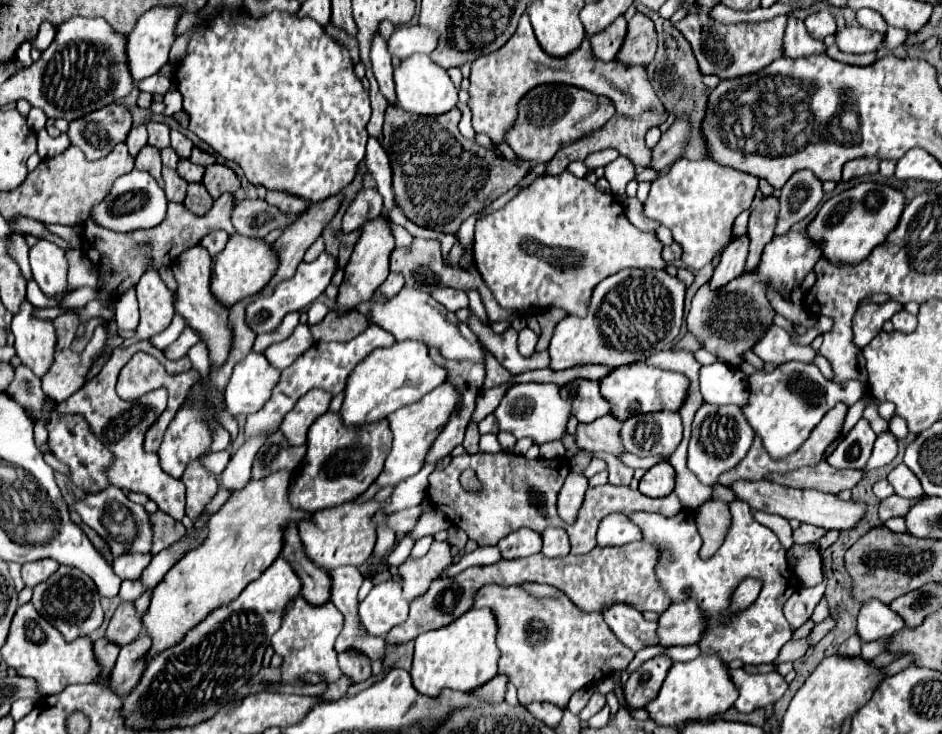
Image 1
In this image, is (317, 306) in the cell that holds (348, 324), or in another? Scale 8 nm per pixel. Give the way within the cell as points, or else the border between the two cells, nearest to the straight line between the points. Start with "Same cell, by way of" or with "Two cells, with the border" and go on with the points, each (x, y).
Two cells, with the border (309, 325), (315, 325), (316, 323), (322, 321), (322, 319), (324, 319), (324, 317), (329, 313), (329, 311)

